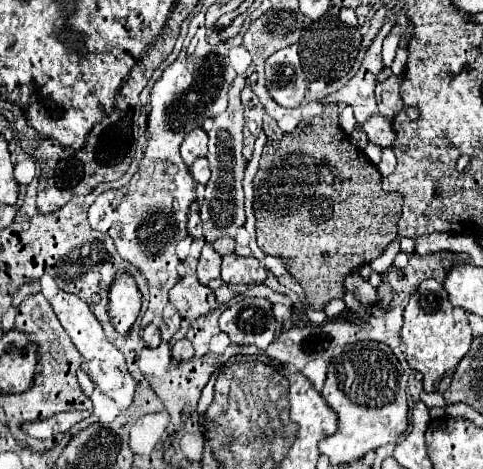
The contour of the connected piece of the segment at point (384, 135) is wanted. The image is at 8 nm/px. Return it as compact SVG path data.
M375 114L365 126L363 126L363 132L367 134L369 142L373 144L379 144L383 148L393 148L395 146L395 132L393 132L393 126L387 118Z

